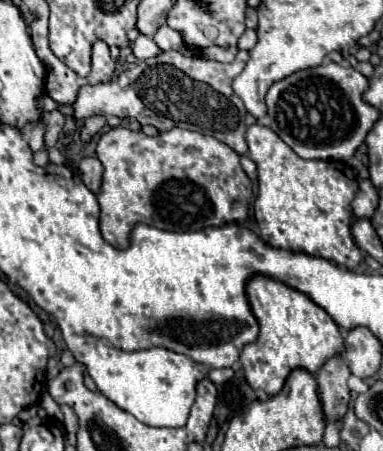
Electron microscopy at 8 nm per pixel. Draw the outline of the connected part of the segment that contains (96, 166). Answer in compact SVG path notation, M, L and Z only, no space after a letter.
M83 158L79 162L79 174L81 174L83 184L93 194L97 194L99 186L101 186L101 176L103 176L103 164L97 158Z

